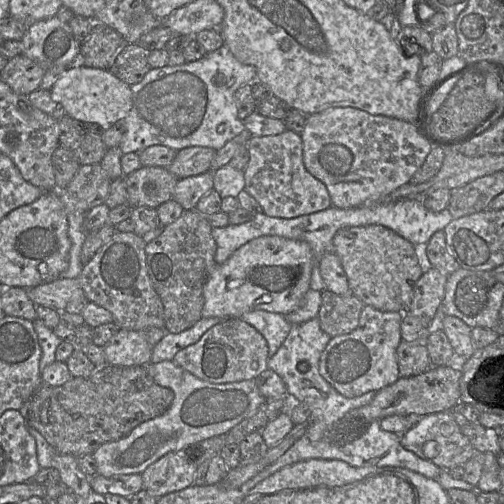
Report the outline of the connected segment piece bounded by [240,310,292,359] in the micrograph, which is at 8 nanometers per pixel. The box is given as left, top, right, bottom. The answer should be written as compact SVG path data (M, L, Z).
M253 310L244 313L240 318L265 338L268 344L268 359L277 352L292 327L285 315L265 310Z

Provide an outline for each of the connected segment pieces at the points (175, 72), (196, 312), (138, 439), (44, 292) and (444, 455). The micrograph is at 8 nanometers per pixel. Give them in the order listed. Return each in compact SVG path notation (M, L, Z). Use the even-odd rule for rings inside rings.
M225 44L194 62L151 68L139 83L130 86L132 107L125 118L115 123L123 131L119 145L122 154L139 153L153 145L164 145L177 152L190 146L219 150L245 129L243 121L237 115L234 94L241 86L253 83L256 75L256 68L239 62Z
M197 209L184 210L177 220L164 226L162 233L145 245L147 272L163 304L165 328L167 332L173 334L192 327L202 318L203 288L217 266L215 261L217 245L212 236L212 226L205 215L209 214L202 214Z
M173 359L145 366L158 385L174 392L173 402L163 415L142 422L119 440L106 442L98 447L92 454L98 475L112 477L141 474L169 452L177 452L191 444L227 433L241 421L256 414L266 402L253 379L214 384L197 378L176 365Z
M58 278L29 288L28 297L35 305L43 305L63 312L72 300L87 300L78 278Z
M449 411L436 412L418 418L411 428L400 435L400 444L406 450L435 464L440 469L464 465L476 453Z

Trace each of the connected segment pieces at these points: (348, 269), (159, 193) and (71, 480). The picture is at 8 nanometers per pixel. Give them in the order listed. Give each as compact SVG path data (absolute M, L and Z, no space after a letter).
M368 225L339 229L332 240L332 251L340 259L350 293L364 305L380 311L408 311L416 282L426 267L418 247L389 228Z
M142 166L126 176L129 204L132 208L157 207L172 199L178 178L168 168Z
M55 453L52 468L56 468L61 483L76 496L87 497L91 491L90 477L84 474L73 455Z

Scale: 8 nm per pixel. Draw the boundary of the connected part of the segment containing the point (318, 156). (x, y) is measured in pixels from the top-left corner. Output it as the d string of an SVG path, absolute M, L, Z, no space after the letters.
M329 108L306 117L301 134L304 166L326 186L332 205L338 208L371 206L382 201L380 199L384 199L396 188L410 182L432 149L432 145L418 133L412 122L372 115L357 108Z

